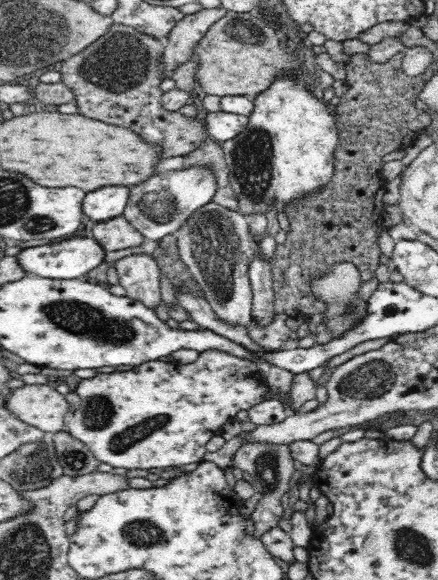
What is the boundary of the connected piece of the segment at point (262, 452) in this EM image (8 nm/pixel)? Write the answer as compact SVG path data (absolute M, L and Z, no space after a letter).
M247 443L239 447L231 458L231 468L241 469L241 471L251 475L252 485L256 488L254 490L259 496L259 501L252 513L257 538L266 529L278 525L281 513L283 513L281 497L288 493L289 478L293 473L294 462L287 449L287 444Z

